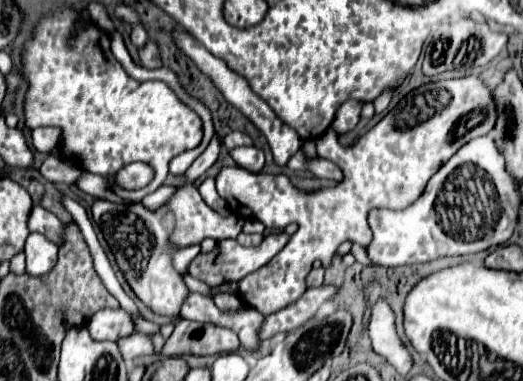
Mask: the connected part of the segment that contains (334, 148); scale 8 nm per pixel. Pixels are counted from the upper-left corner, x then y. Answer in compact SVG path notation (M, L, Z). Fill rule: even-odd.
M480 76L440 80L406 94L396 108L350 148L338 144L332 128L316 140L320 158L342 158L344 182L334 188L308 194L296 190L286 176L252 174L238 166L222 168L216 176L216 188L232 214L258 218L268 228L284 228L290 222L300 224L290 242L266 266L238 280L242 302L260 310L264 316L296 302L306 292L306 276L312 270L312 262L334 254L324 254L324 250L338 250L344 240L354 240L366 248L372 242L372 230L366 220L368 212L374 206L412 204L442 164L446 164L466 142L486 136L494 128L496 116L492 90ZM440 92L446 92L446 98L440 98Z

